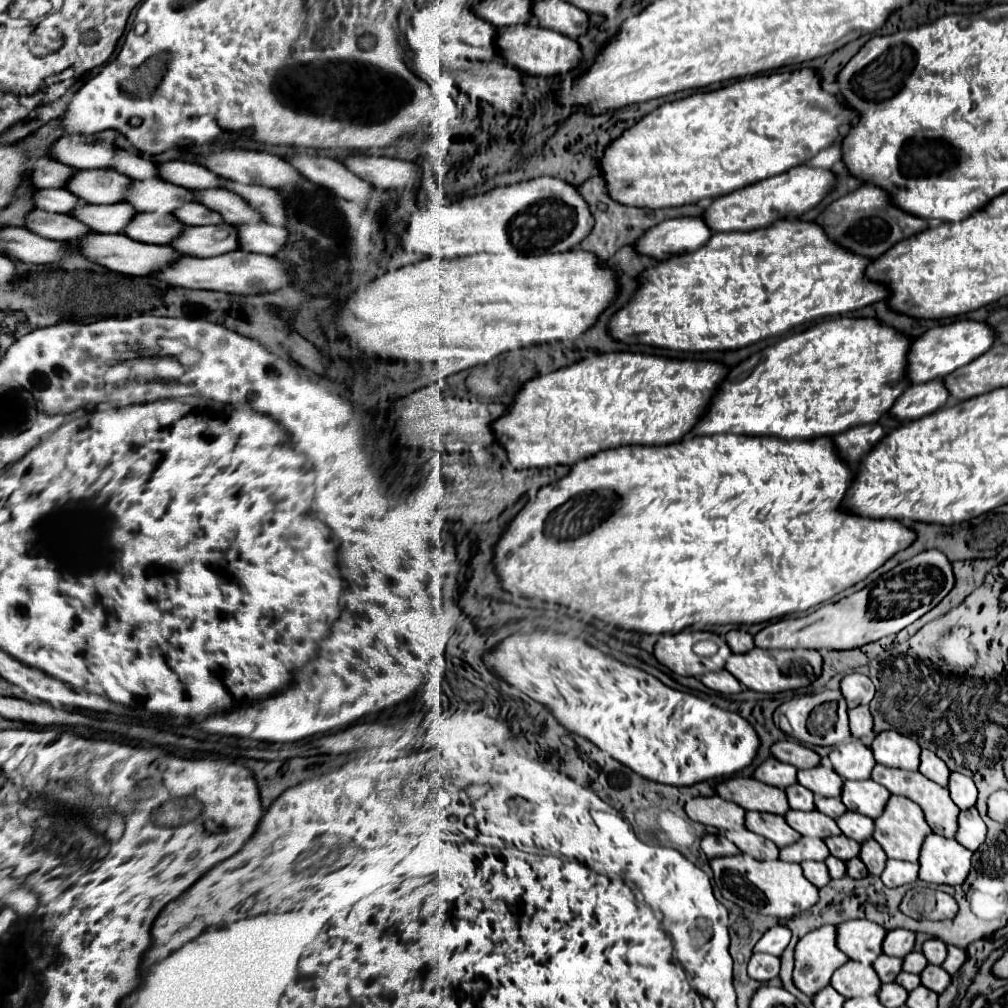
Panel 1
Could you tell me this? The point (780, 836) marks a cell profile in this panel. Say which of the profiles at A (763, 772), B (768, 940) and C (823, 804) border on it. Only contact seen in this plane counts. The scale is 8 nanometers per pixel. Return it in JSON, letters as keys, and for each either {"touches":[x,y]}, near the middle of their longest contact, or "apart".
{"A":"apart","B":"apart","C":"apart"}

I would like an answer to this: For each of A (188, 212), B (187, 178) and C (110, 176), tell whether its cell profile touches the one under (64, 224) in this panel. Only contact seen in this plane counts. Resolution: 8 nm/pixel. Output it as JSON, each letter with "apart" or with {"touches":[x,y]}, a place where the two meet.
{"A":"apart","B":"apart","C":"apart"}

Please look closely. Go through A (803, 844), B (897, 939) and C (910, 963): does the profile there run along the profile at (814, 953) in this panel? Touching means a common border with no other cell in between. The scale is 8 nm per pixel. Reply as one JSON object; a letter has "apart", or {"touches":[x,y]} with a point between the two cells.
{"A":"apart","B":"apart","C":"apart"}

